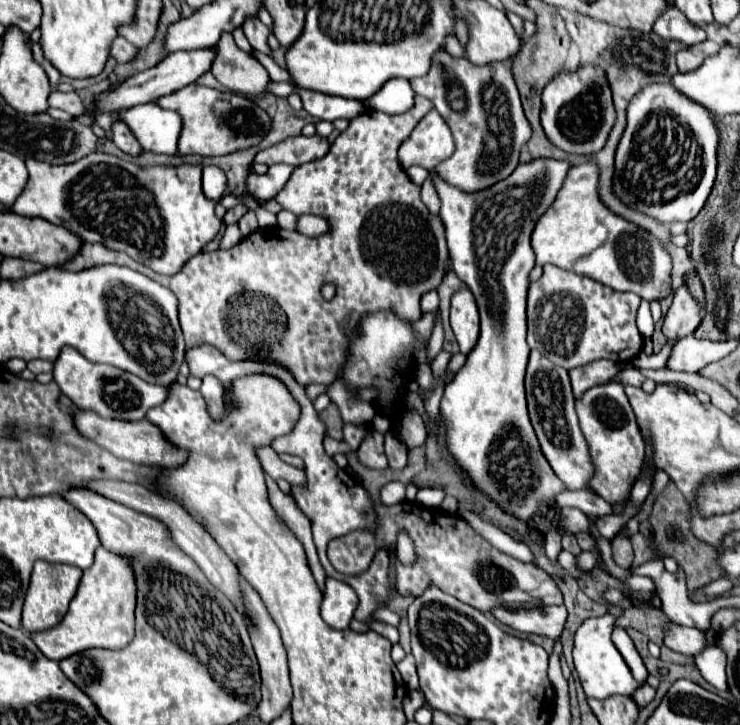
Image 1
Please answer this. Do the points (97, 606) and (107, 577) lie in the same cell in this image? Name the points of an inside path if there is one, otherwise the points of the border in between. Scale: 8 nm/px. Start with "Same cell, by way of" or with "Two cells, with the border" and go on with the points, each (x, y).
Same cell, by way of (103, 592)

